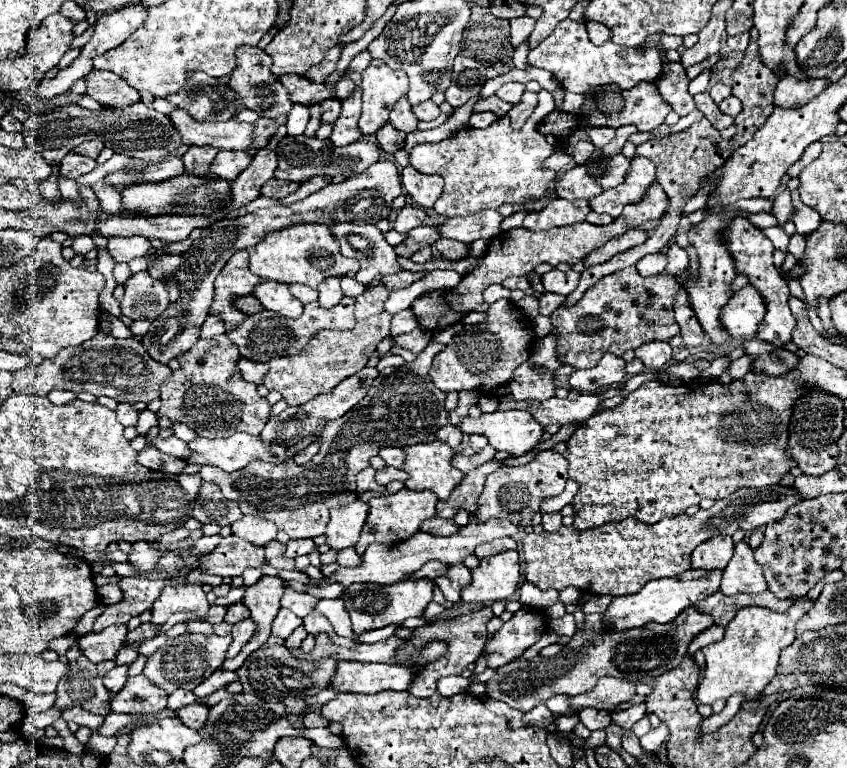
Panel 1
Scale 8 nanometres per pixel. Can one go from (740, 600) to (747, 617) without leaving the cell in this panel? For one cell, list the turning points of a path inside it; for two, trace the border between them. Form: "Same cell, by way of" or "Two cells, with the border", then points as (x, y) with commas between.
Two cells, with the border (725, 627), (736, 616), (737, 611), (742, 608), (750, 606), (764, 607), (776, 612), (785, 612), (789, 605), (792, 605), (793, 599)

